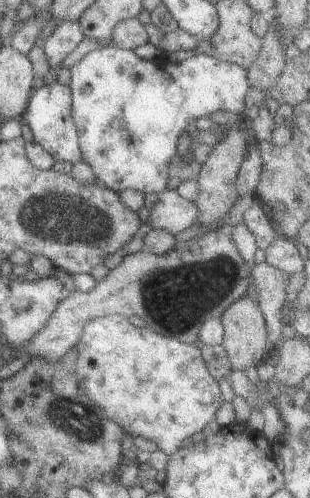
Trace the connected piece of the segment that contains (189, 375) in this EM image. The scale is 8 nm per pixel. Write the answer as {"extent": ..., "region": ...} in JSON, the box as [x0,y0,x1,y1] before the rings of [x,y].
{"extent":[73,314,221,455],"region":[[[115,314],[92,318],[83,325],[73,348],[77,353],[74,373],[87,400],[98,407],[103,416],[122,428],[123,434],[152,440],[156,448],[166,455],[181,447],[185,438],[201,431],[221,406],[218,381],[207,372],[200,349],[153,332],[147,326],[135,327],[126,317]]]}

